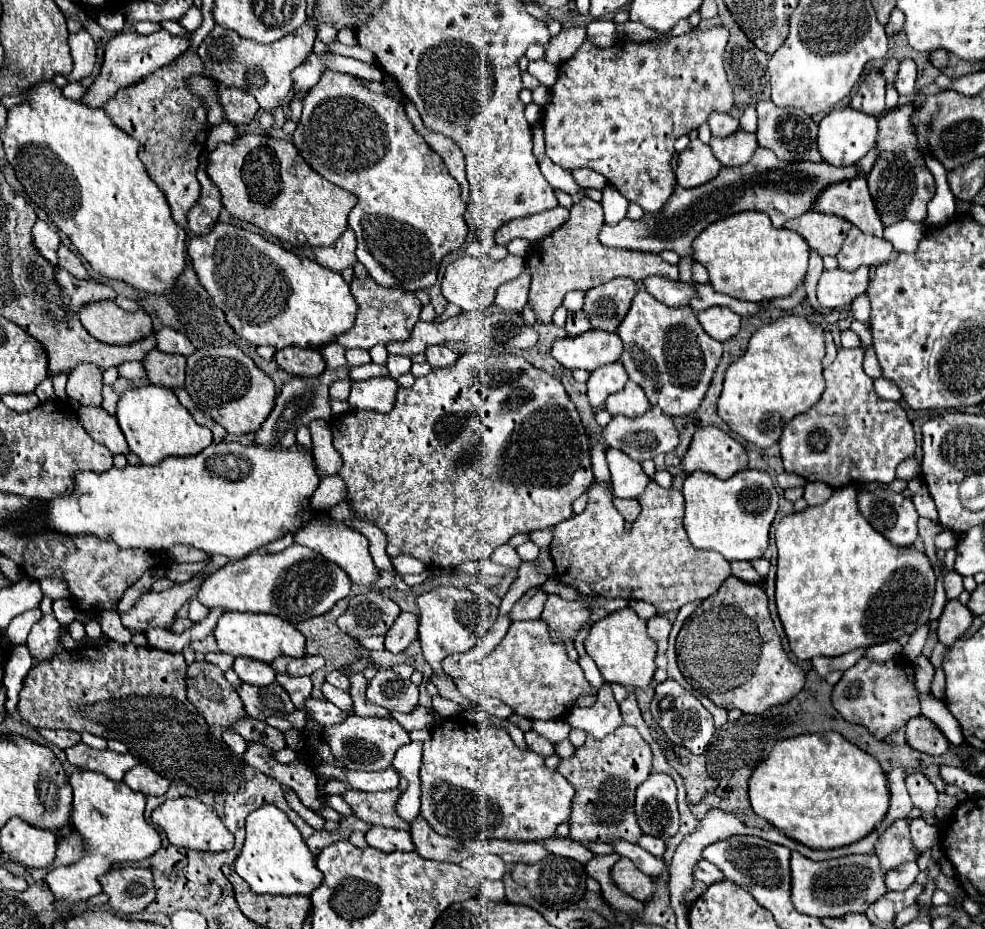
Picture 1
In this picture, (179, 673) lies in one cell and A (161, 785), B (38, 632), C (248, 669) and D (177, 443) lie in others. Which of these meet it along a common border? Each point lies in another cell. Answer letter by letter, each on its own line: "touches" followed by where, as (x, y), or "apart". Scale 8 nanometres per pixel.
A: touches (155, 772)
B: touches (50, 659)
C: apart
D: apart

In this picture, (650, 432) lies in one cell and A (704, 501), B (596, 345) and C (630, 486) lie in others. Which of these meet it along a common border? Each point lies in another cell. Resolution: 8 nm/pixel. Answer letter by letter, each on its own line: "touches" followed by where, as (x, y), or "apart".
A: apart
B: apart
C: touches (625, 453)

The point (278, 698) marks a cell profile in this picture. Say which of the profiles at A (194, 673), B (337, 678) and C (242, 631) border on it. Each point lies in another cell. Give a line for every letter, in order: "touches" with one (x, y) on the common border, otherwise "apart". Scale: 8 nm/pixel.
A: touches (242, 702)
B: apart
C: apart

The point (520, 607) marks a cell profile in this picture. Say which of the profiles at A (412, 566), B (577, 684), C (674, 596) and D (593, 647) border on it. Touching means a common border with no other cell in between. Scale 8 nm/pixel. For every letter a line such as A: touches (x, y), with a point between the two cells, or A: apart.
A: apart
B: touches (525, 620)
C: touches (542, 607)
D: apart

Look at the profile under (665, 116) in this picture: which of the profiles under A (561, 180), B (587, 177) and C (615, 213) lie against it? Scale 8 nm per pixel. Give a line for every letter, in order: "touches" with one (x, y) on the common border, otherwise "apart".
A: touches (557, 164)
B: touches (592, 170)
C: touches (620, 191)

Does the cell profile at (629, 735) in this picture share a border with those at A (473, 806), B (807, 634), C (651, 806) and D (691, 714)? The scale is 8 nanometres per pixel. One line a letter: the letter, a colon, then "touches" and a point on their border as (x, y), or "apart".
A: touches (572, 788)
B: apart
C: touches (634, 804)
D: apart

